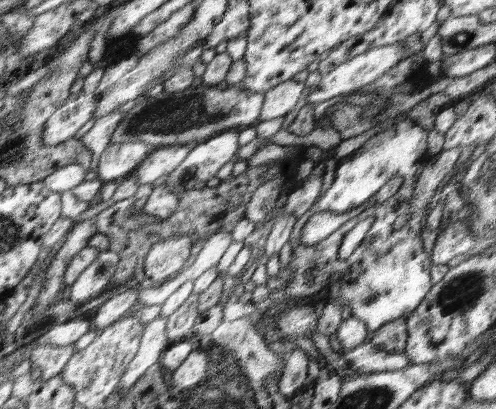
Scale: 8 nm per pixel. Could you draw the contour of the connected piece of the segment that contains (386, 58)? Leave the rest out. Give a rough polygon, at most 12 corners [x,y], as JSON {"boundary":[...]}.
{"boundary":[[397,43],[357,55],[322,76],[307,103],[366,86],[405,54]]}

